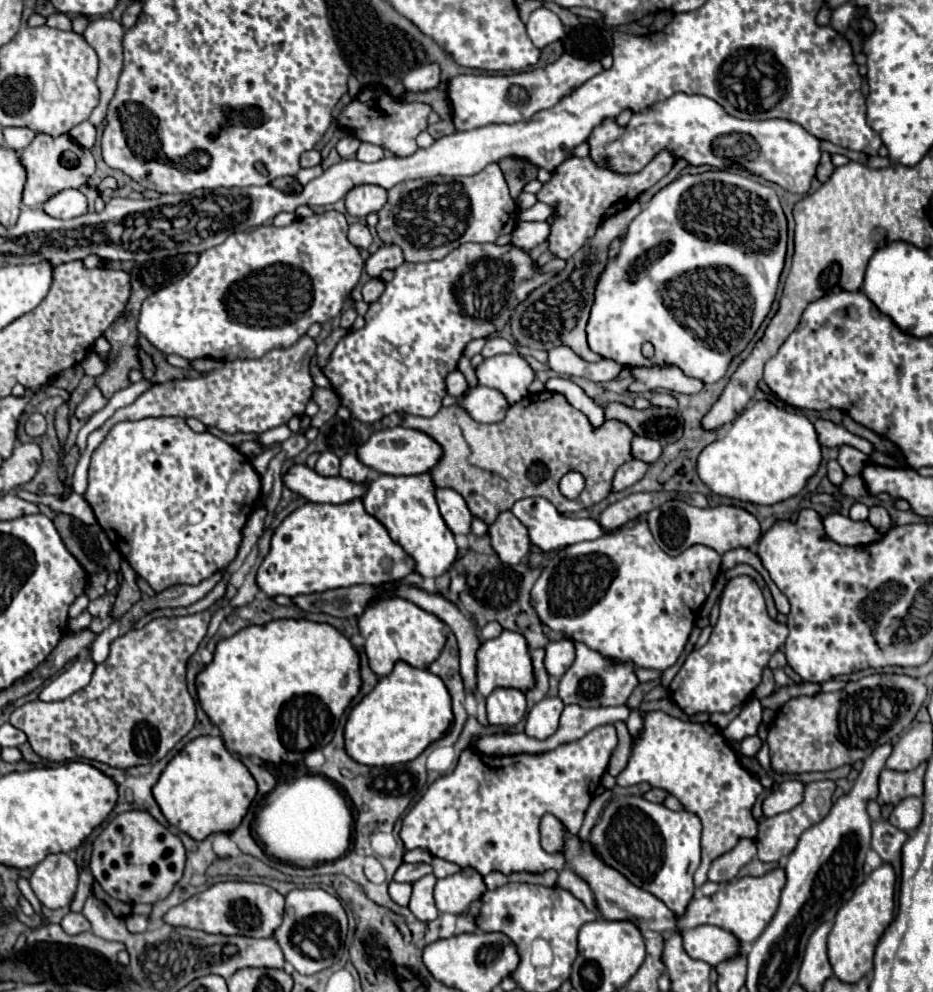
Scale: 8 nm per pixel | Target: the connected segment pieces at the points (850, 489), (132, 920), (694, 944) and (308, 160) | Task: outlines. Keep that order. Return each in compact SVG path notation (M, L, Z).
M849 476L839 490L841 490L845 496L855 498L855 500L861 498L861 496L869 496L869 490L865 488L865 482L863 482L861 476Z
M130 915L125 922L128 931L132 934L137 934L147 930L149 917L147 915Z
M697 926L691 930L685 930L683 934L683 946L687 954L695 960L703 960L711 966L717 966L725 960L731 960L735 956L741 956L741 942L723 928L717 926Z
M309 150L301 154L301 168L311 168L317 164L321 164L321 154L317 150Z

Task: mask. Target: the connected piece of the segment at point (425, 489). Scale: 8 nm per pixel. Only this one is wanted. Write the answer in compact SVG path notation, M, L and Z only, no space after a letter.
M379 474L365 488L363 504L365 510L375 516L391 534L395 542L399 542L405 552L417 562L415 572L423 578L437 578L451 568L457 556L457 546L451 530L447 528L441 512L437 508L435 484L429 474L419 476L385 476Z

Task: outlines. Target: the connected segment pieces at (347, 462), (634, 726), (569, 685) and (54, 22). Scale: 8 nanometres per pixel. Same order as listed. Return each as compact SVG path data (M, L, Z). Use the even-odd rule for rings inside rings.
M347 454L341 458L341 478L353 482L365 482L371 478L371 468L365 468L355 454Z
M631 710L631 716L627 720L627 726L629 726L629 734L631 734L633 742L637 742L639 736L641 736L641 732L643 732L643 718L641 718L639 710Z
M575 644L577 658L573 666L563 674L559 682L559 698L565 704L577 704L581 708L599 708L599 706L621 706L627 702L629 694L639 684L635 676L635 664L609 660L607 656L601 656L601 652L593 652L591 648L585 648L585 644Z
M55 12L55 14L47 16L47 26L59 28L59 30L71 30L71 20L69 20L69 16L65 16L61 12Z

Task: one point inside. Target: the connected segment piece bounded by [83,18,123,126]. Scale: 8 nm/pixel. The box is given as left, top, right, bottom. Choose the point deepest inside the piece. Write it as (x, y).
(104, 35)

